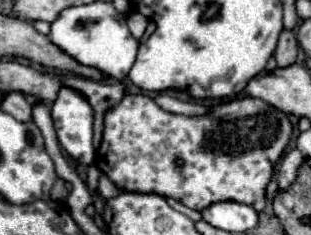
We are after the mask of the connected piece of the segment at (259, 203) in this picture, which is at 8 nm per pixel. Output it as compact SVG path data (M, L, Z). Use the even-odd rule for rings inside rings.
M127 94L119 106L107 110L103 142L97 148L95 164L97 168L125 192L153 192L165 198L175 198L191 210L205 210L215 202L235 200L253 206L257 212L265 208L265 188L273 176L273 166L289 144L291 122L287 114L269 106L259 98L235 98L221 106L215 106L215 112L201 118L177 116L161 110L151 98ZM183 158L183 166L177 166L175 160Z

